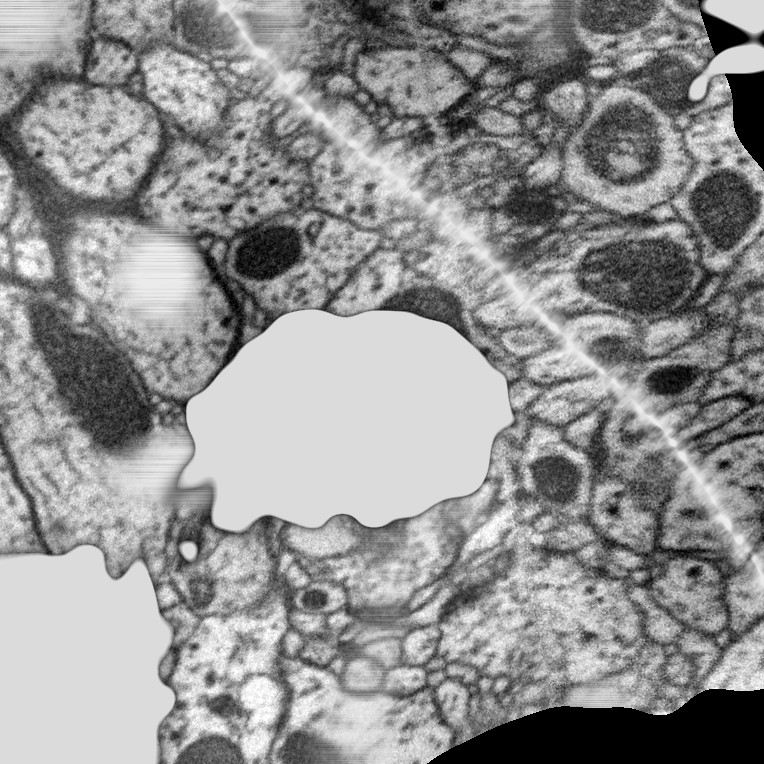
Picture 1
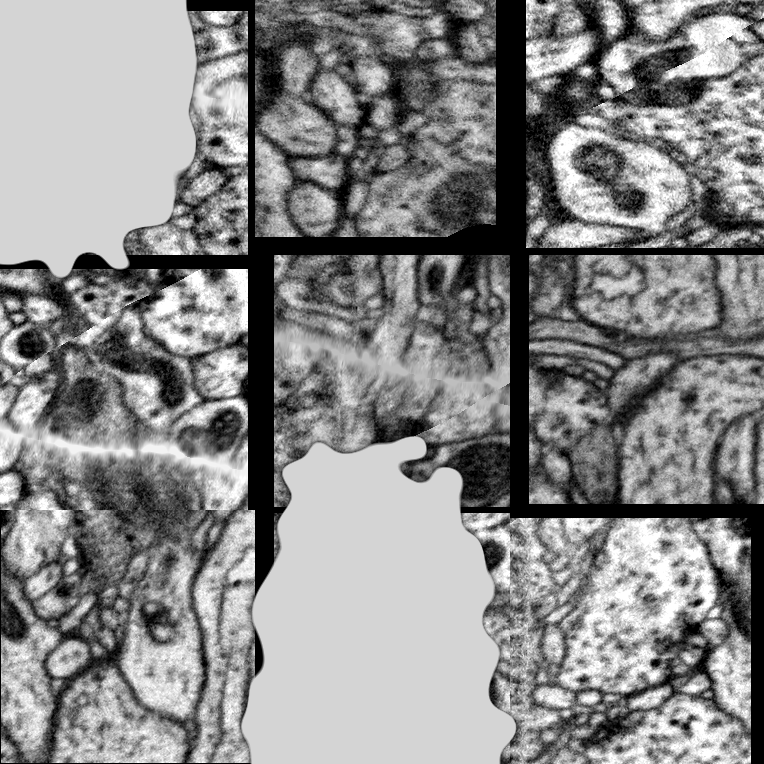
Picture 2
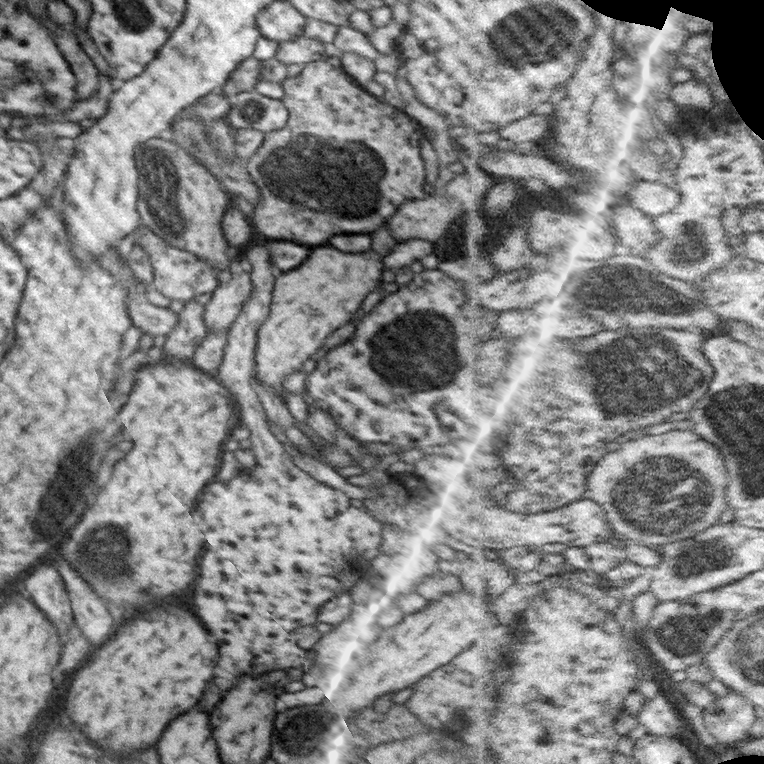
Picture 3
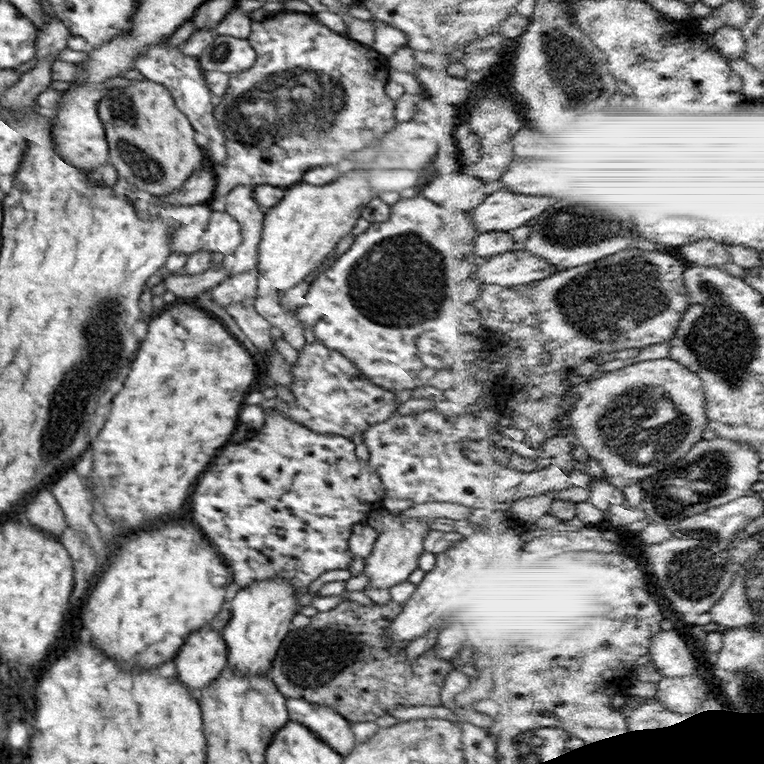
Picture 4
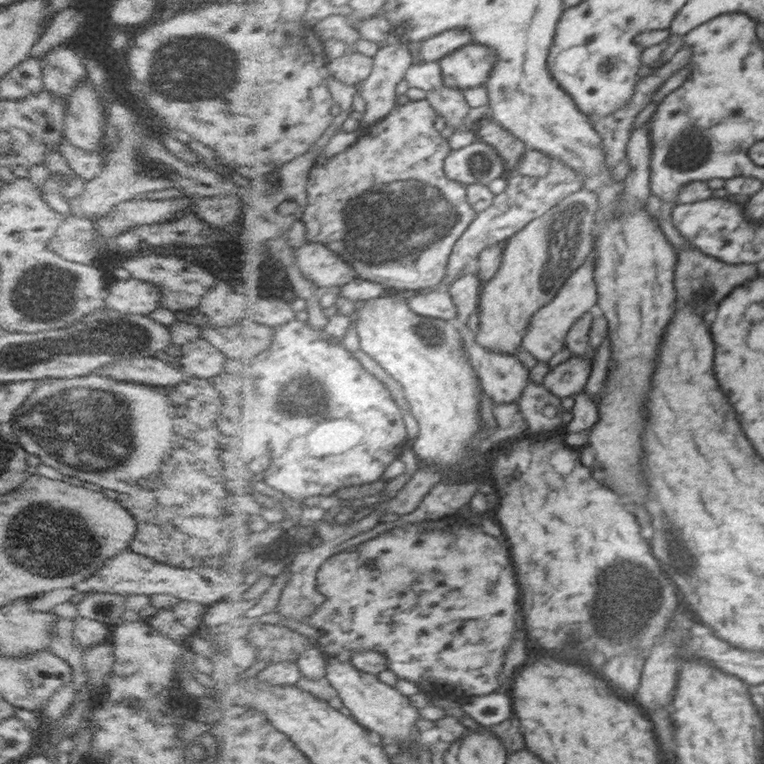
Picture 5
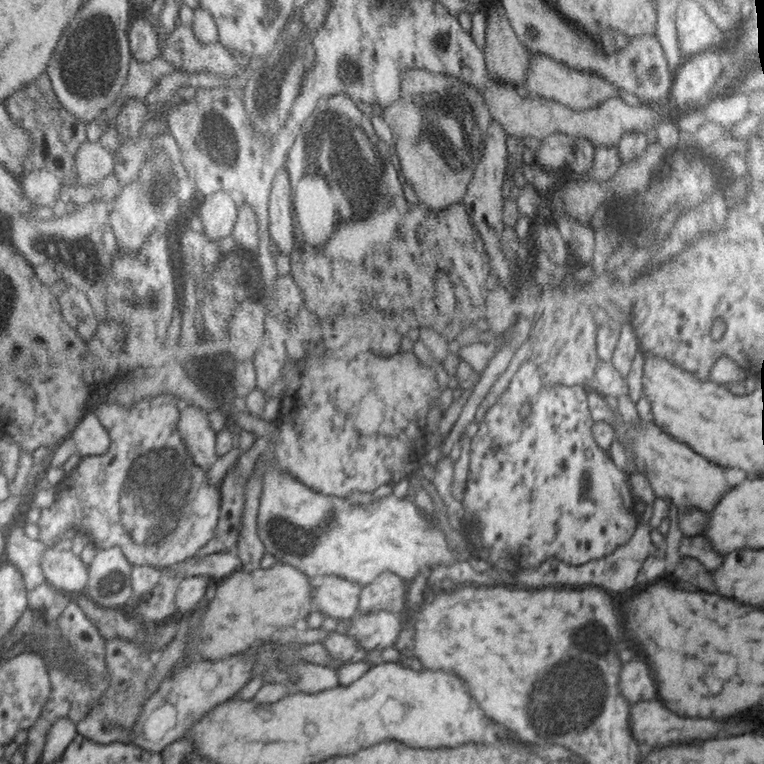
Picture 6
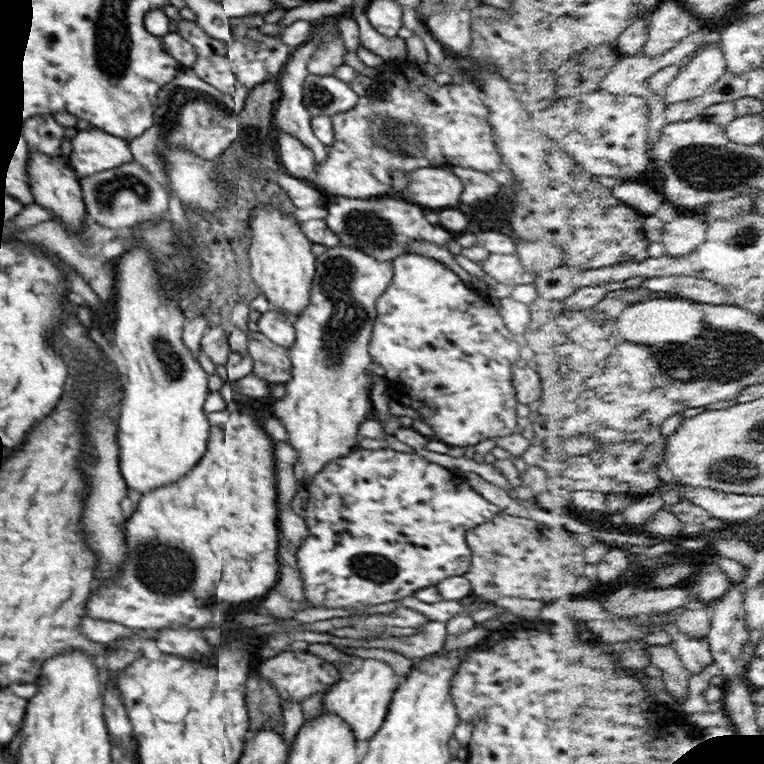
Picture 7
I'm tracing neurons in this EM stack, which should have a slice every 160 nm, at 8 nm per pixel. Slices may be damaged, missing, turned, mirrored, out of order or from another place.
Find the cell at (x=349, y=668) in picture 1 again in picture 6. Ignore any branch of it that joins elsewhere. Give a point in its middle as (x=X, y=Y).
(x=5, y=600)

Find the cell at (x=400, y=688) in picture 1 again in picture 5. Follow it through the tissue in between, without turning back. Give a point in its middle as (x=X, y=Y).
(x=432, y=48)

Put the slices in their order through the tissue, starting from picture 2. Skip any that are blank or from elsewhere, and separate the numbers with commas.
2, 7, 6, 5, 3, 4, 1

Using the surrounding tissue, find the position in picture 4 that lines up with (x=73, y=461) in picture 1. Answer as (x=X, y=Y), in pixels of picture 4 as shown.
(x=56, y=266)

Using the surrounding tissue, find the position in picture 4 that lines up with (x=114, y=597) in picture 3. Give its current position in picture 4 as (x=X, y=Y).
(x=115, y=539)

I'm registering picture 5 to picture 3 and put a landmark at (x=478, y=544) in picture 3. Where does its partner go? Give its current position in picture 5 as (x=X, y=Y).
(x=236, y=598)

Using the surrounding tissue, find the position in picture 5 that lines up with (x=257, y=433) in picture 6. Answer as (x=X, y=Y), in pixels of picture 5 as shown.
(x=340, y=327)

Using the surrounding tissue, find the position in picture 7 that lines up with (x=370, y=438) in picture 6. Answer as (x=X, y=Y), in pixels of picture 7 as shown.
(x=436, y=358)

